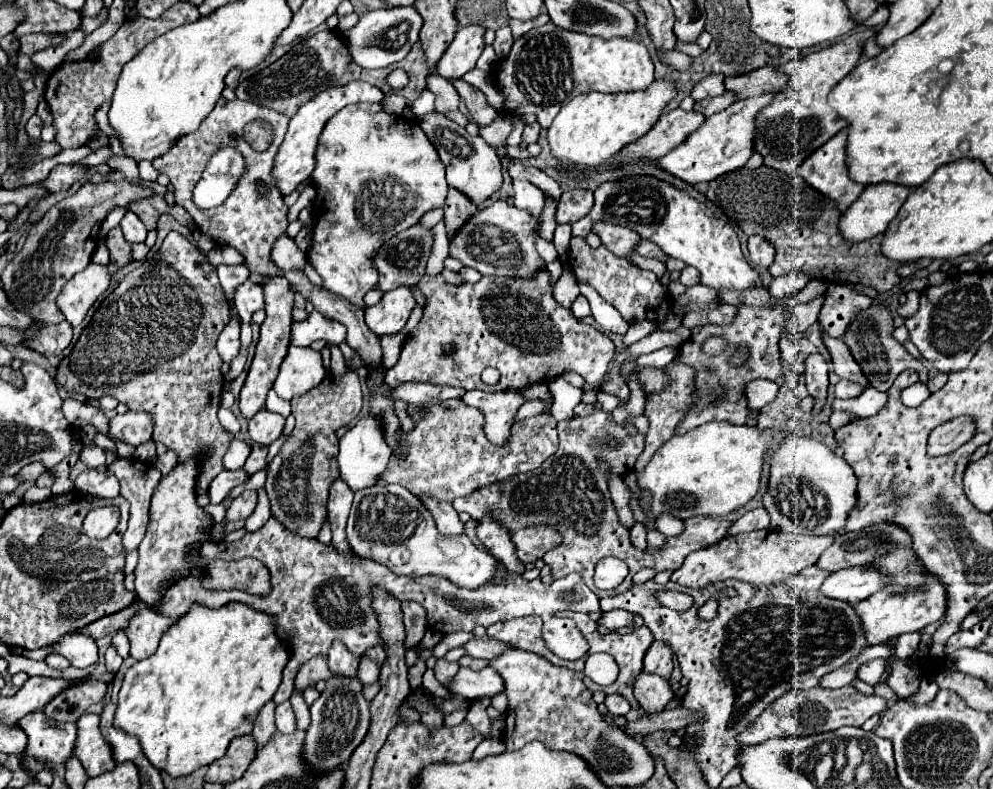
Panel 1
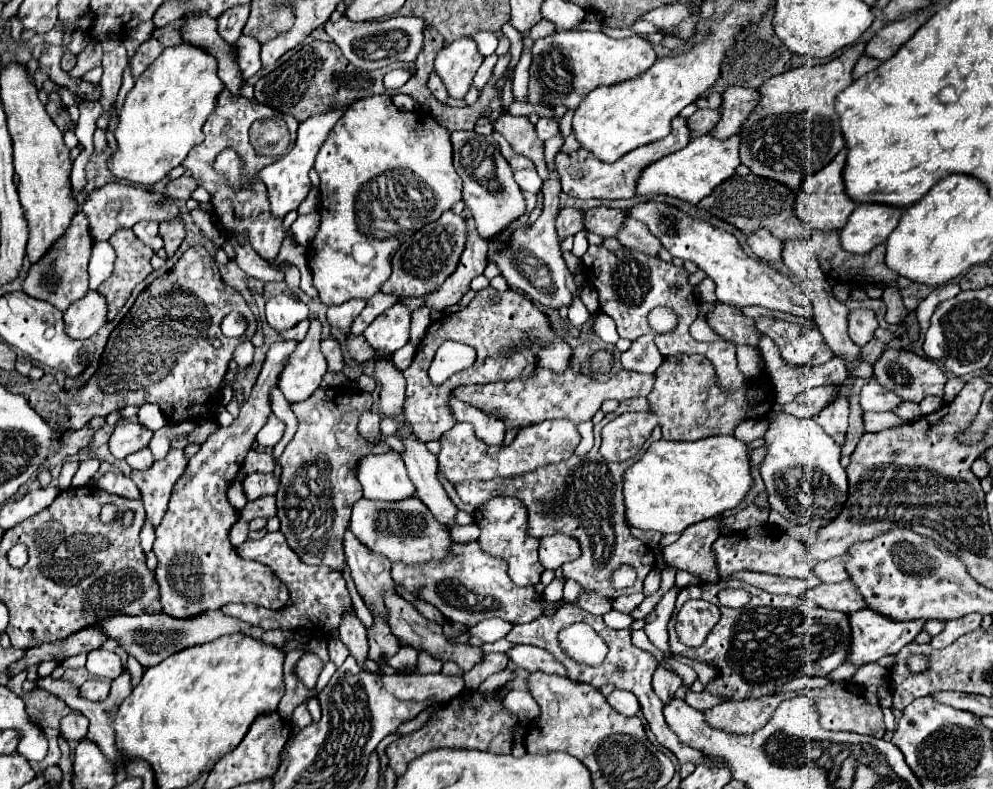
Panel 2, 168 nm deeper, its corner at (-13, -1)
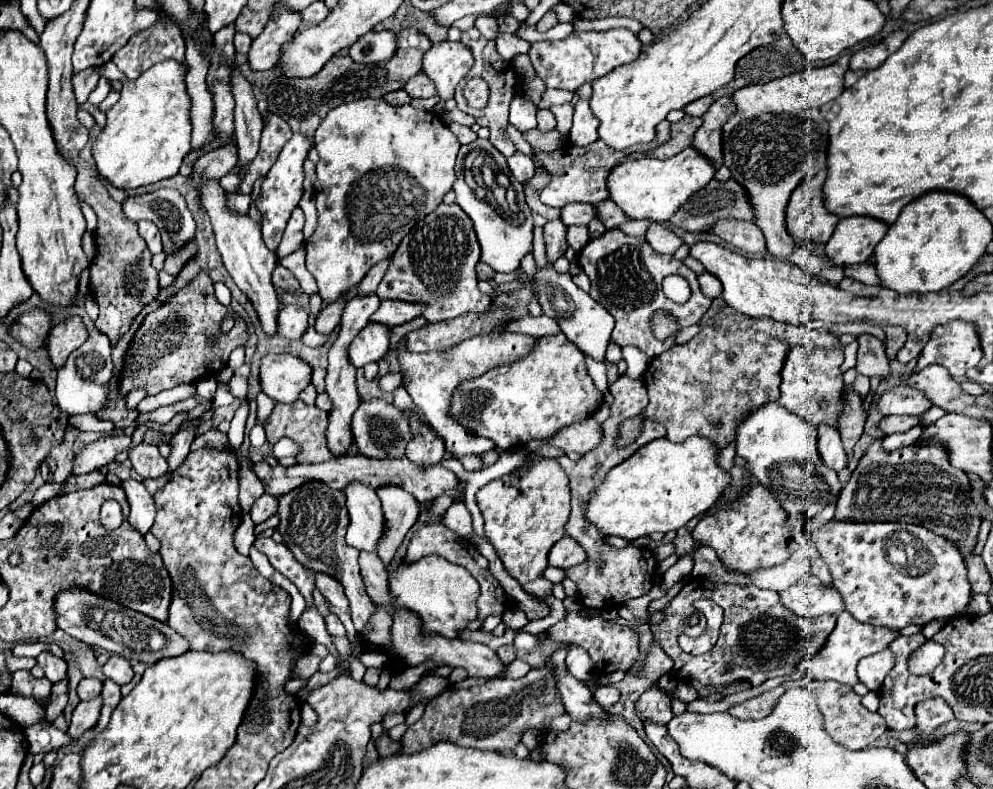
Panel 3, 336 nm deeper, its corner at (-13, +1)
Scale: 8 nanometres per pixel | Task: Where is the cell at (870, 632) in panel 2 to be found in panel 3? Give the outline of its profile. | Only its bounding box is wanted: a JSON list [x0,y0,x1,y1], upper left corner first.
[798,610,900,686]

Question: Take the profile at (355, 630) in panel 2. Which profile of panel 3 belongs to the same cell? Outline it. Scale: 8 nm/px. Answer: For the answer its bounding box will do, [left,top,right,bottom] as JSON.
[316,574,350,614]

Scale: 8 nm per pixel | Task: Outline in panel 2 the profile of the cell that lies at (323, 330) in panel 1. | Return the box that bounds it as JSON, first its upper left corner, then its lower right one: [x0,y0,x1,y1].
[327,299,366,334]

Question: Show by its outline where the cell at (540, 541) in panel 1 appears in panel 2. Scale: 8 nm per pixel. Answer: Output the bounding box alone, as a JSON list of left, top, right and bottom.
[540,534,580,570]

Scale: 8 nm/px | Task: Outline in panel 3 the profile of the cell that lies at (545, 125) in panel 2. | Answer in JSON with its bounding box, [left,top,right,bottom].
[536,110,556,132]

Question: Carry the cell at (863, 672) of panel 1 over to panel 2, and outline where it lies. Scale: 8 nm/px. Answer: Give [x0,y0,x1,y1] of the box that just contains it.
[852,664,888,686]

